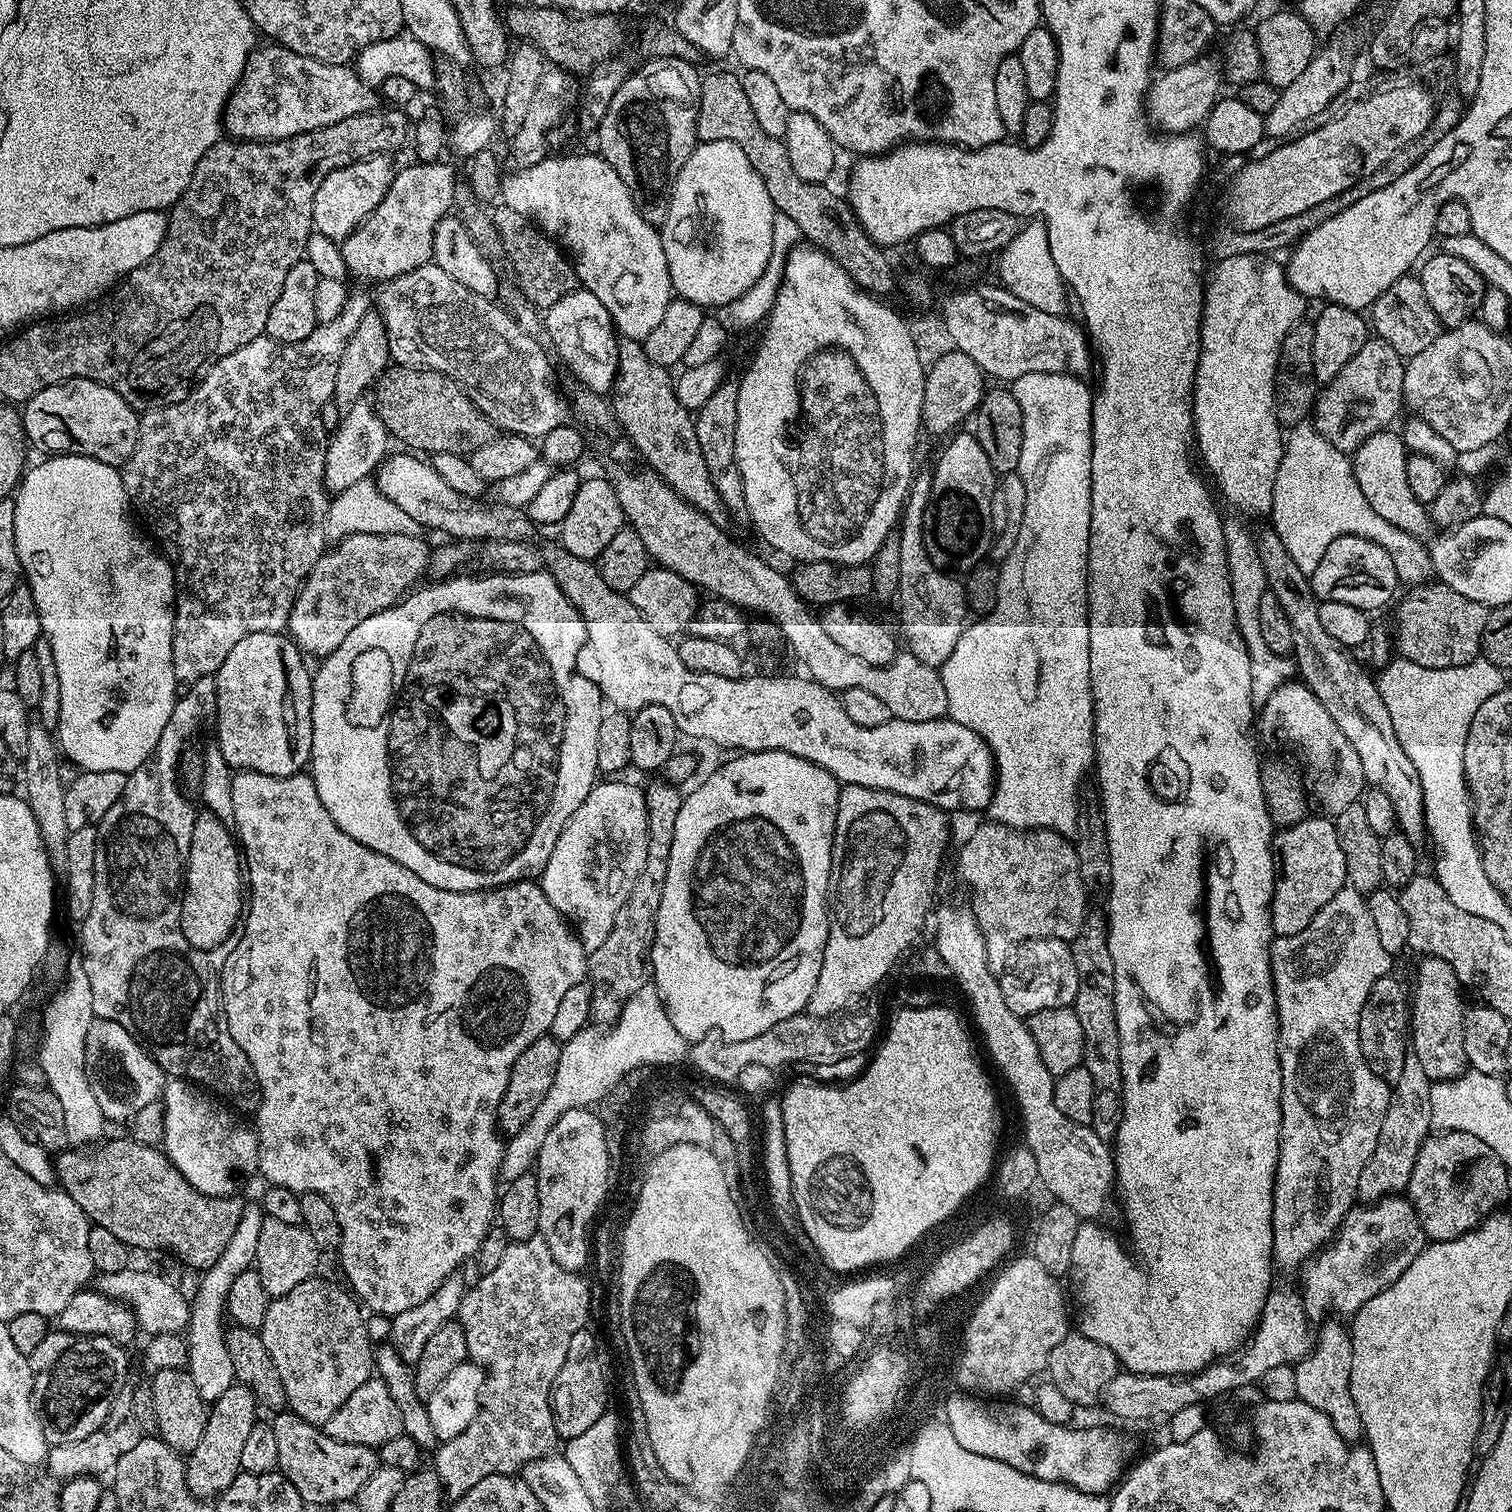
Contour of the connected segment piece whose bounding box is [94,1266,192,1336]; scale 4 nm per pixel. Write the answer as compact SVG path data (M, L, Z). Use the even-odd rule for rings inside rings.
M129 1266L126 1270L118 1270L118 1274L101 1272L95 1277L94 1288L97 1292L127 1304L136 1315L139 1331L148 1336L183 1333L192 1317L189 1297L184 1297L166 1277L156 1272L147 1272L144 1268Z

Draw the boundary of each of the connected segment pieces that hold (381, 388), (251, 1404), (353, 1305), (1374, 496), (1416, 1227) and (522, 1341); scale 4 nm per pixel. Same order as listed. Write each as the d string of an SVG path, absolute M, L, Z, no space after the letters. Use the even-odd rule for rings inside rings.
M403 366L389 367L374 385L374 407L376 413L382 418L389 437L393 441L401 440L403 447L408 450L415 450L420 454L431 454L441 452L442 454L458 454L459 456L471 456L478 446L490 442L494 435L494 425L488 421L486 414L470 402L467 392L454 382L449 376L440 372L431 372L428 368L406 368Z
M233 1384L222 1397L211 1403L202 1439L185 1461L187 1486L197 1497L207 1500L217 1497L240 1475L240 1457L245 1441L258 1423L256 1412L258 1413L256 1396L244 1384Z
M314 1275L302 1282L302 1286L294 1286L290 1294L275 1297L268 1305L263 1326L258 1329L266 1351L274 1358L274 1366L278 1366L278 1378L282 1378L282 1386L286 1386L287 1407L298 1414L298 1418L317 1426L324 1425L358 1386L374 1376L374 1343L367 1336L366 1316L361 1305L347 1287L339 1288L322 1276Z
M1385 430L1366 438L1366 442L1362 442L1362 446L1351 453L1350 459L1358 486L1373 510L1382 514L1382 518L1386 518L1394 526L1420 538L1430 528L1430 512L1414 498L1414 494L1410 494L1410 486L1406 482L1408 457L1409 453L1399 435L1395 431Z
M1400 1194L1384 1196L1349 1210L1332 1243L1307 1261L1304 1280L1312 1288L1321 1288L1338 1311L1354 1314L1374 1294L1398 1282L1425 1247L1426 1237L1412 1203Z
M537 1234L528 1240L509 1243L502 1263L495 1270L483 1273L479 1277L481 1280L465 1291L458 1323L464 1331L471 1363L480 1365L486 1375L480 1412L474 1422L470 1422L458 1438L443 1441L434 1452L434 1471L449 1501L460 1499L470 1486L482 1482L482 1478L490 1478L490 1474L511 1476L519 1473L530 1461L549 1455L555 1449L552 1447L558 1444L552 1417L552 1388L562 1370L562 1362L566 1362L570 1338L585 1331L587 1324L584 1323L592 1312L590 1284L582 1277L558 1266L554 1254L550 1254L550 1246L546 1246L544 1237Z

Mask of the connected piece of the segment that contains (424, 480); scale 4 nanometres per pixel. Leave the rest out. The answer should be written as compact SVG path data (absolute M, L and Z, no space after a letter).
M408 450L399 451L393 451L385 459L384 463L376 469L374 483L387 500L394 502L394 506L398 506L398 510L402 510L402 514L410 514L410 518L414 518L414 522L418 522L421 529L428 530L428 528L433 528L436 532L445 532L448 535L445 537L455 538L460 542L487 542L490 540L527 541L531 537L528 535L534 530L534 524L528 519L525 509L510 508L505 504L497 504L495 502L480 504L484 502L477 502L475 499L458 494L442 479L442 474L438 474L433 470L431 463L427 459L421 458Z

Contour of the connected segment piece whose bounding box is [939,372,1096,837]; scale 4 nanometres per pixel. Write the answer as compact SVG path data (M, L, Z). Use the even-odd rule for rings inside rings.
M1039 372L1022 374L1022 378L1011 381L1010 387L1018 406L1022 408L1022 458L1018 458L1016 472L1026 484L1026 514L1018 542L1014 550L999 565L998 602L987 616L973 619L958 638L950 658L939 667L942 686L946 686L948 716L966 730L974 730L990 746L992 757L996 759L996 787L992 789L992 801L986 809L987 819L994 824L1005 824L1011 828L1027 830L1048 828L1071 837L1078 822L1078 810L1082 803L1080 783L1084 775L1089 775L1096 759L1096 741L1092 738L1094 730L1094 706L1090 686L1090 622L1088 621L1088 543L1090 542L1090 454L1092 453L1092 397L1093 389L1084 385L1078 376L1066 372Z

